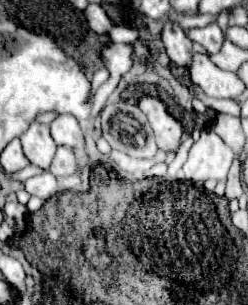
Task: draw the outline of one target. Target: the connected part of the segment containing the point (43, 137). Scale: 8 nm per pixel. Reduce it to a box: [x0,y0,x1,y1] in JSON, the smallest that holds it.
[21,122,57,170]

